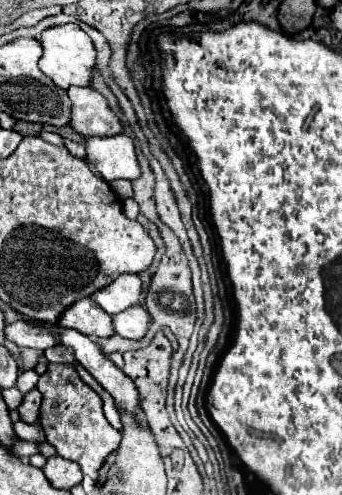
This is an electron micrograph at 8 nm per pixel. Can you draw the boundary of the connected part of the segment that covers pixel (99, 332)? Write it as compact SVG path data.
M80 299L80 301L72 303L58 317L58 325L76 329L88 337L110 337L110 335L114 335L112 317L106 315L106 311L98 309L98 305L90 303L88 299Z

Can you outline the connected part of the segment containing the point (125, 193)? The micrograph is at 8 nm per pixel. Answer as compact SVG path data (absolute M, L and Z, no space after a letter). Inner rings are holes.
M112 181L110 187L114 189L114 193L120 197L120 199L126 199L126 197L132 197L132 183L130 181Z

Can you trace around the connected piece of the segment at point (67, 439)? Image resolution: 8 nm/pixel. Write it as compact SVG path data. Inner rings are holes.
M48 363L48 369L40 375L36 389L42 393L40 425L46 433L46 441L54 445L60 457L76 461L84 475L96 479L104 459L120 443L120 431L116 431L104 417L100 395L78 377L72 365L60 363Z

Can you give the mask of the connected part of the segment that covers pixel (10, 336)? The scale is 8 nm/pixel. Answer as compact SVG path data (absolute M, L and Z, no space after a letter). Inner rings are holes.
M14 321L14 323L6 325L4 333L6 333L6 339L16 343L18 347L32 347L32 349L44 351L44 349L56 345L54 335L50 335L46 329L26 323L26 321Z

